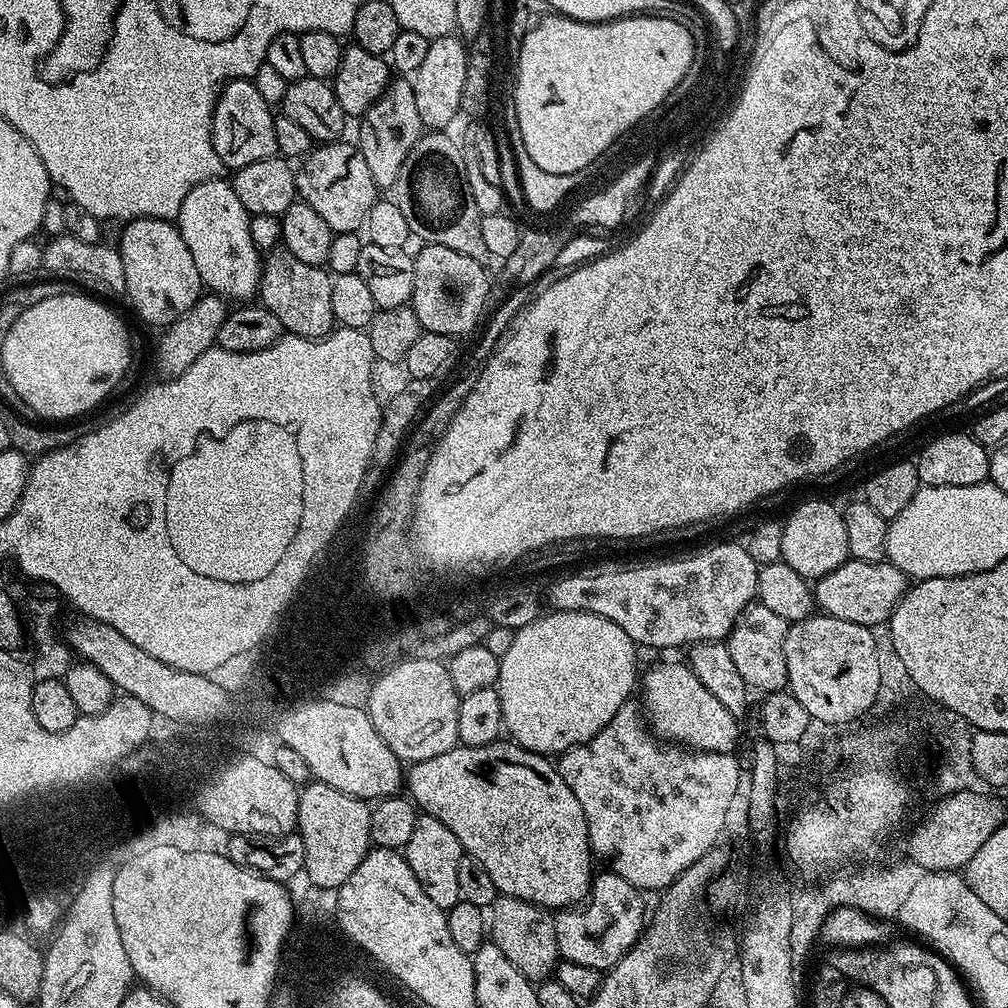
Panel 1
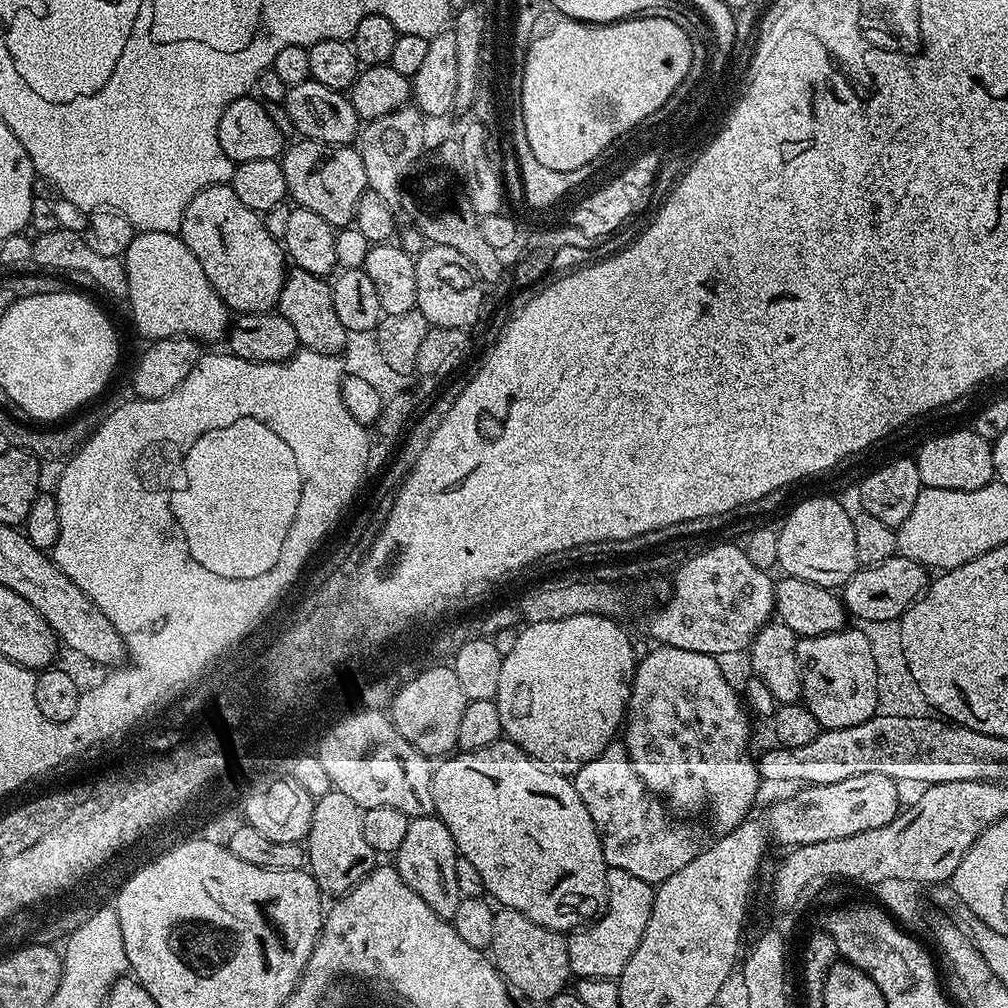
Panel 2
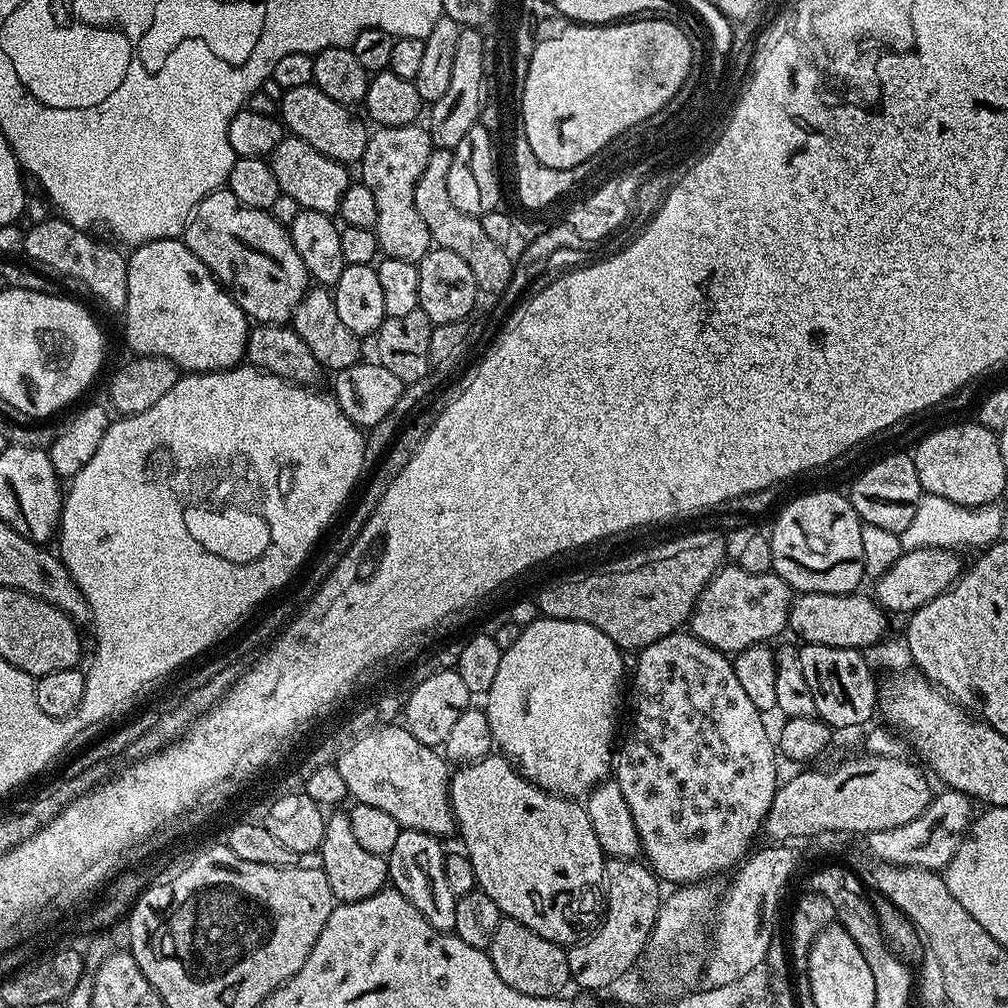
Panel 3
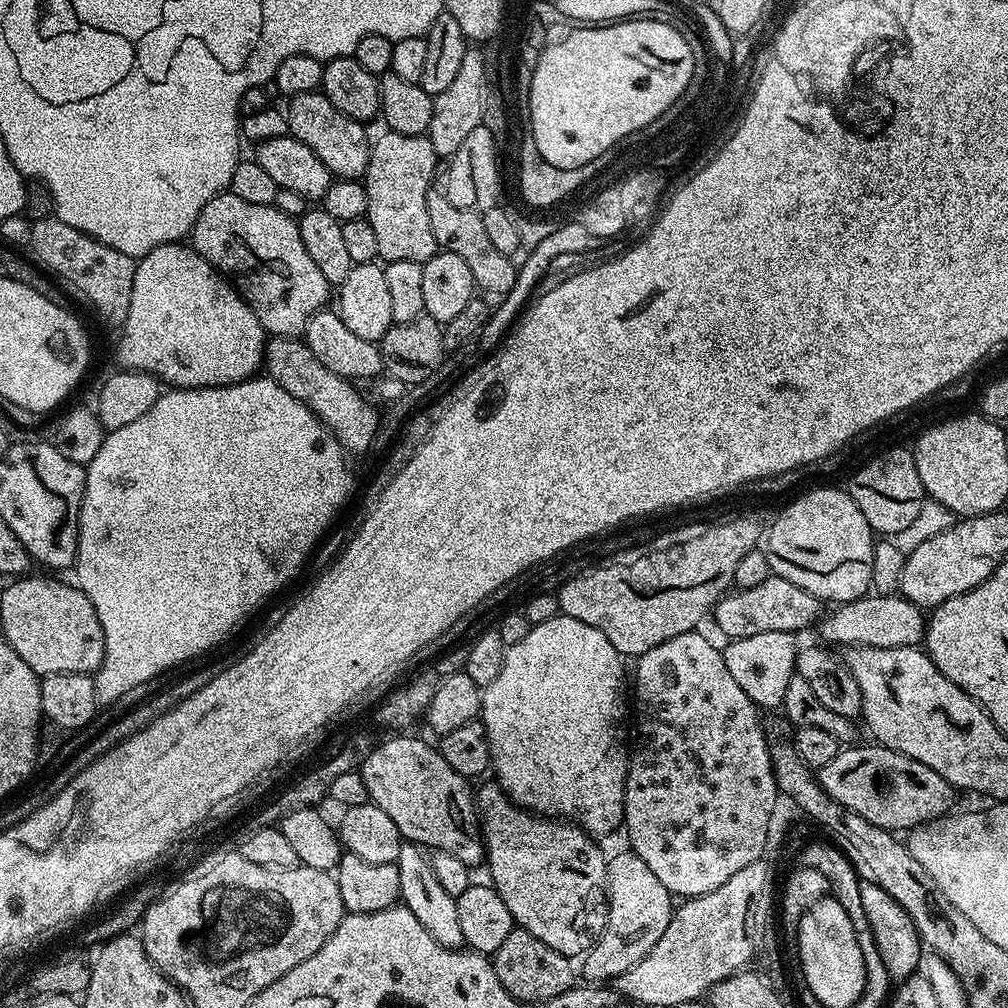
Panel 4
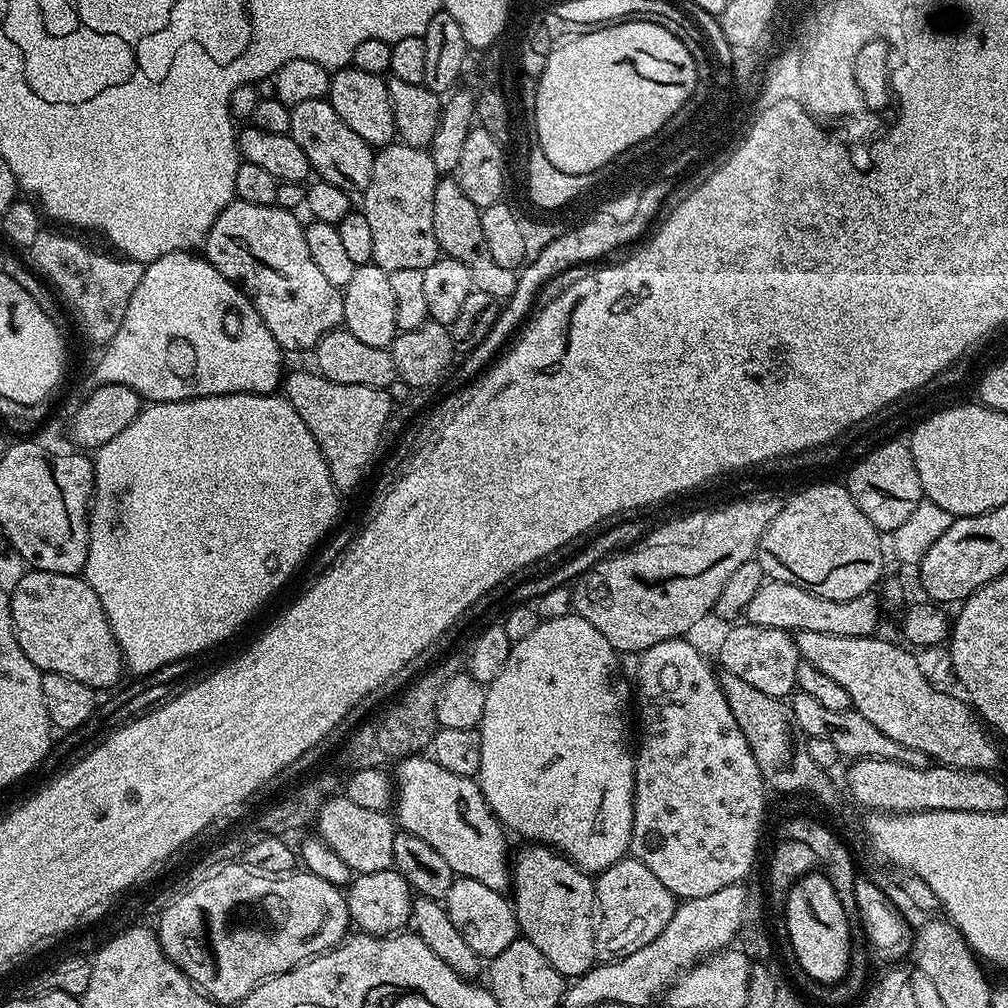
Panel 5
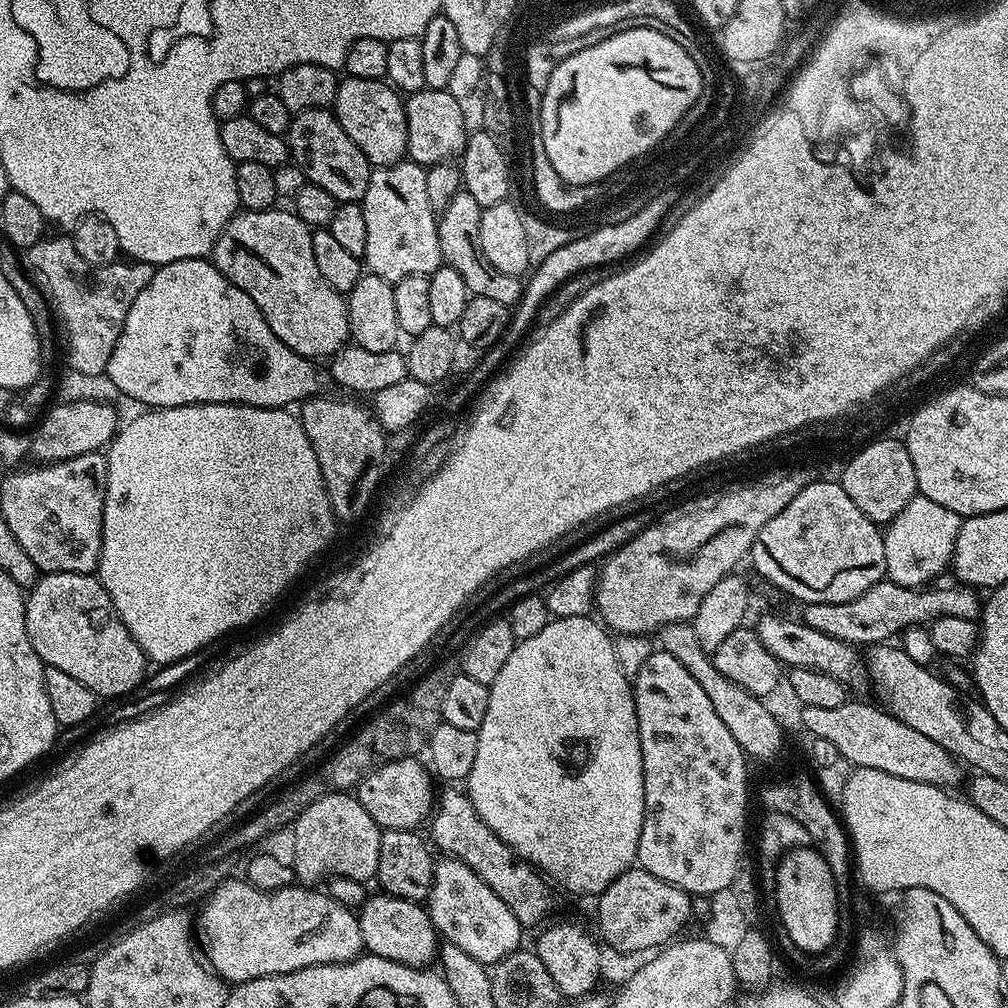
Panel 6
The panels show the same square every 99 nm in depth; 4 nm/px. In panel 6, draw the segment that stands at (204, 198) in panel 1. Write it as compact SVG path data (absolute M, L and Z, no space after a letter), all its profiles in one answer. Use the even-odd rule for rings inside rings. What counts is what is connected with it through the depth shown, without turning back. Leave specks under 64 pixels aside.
M273 206L265 212L237 211L222 234L218 234L210 259L216 269L238 290L254 298L270 330L299 356L331 358L349 343L348 305L318 274L314 263L313 229L296 217L295 211L279 212Z

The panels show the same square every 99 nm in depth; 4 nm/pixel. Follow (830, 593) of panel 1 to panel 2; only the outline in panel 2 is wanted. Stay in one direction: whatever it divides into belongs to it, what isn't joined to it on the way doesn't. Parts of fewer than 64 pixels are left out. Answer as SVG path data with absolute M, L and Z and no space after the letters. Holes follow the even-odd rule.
M899 554L886 558L878 566L861 567L851 578L842 585L844 607L849 613L857 616L860 622L869 620L885 621L899 620L906 609L918 597L924 595L924 589L930 583L929 569Z

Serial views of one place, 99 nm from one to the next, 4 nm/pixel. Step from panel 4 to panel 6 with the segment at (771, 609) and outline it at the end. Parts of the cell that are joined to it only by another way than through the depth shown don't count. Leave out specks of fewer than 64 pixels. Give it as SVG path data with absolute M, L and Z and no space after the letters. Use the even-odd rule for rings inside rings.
M885 578L879 580L874 586L870 586L870 590L866 590L866 594L858 594L858 598L850 598L850 602L814 602L813 604L804 604L802 608L804 610L802 623L814 630L822 630L822 634L830 634L830 638L838 638L847 644L871 646L899 637L905 628L928 626L931 625L933 620L946 616L979 621L982 611L982 596L977 589L967 586L955 586L956 588L932 587L936 586L928 586L923 590L920 588L907 588Z

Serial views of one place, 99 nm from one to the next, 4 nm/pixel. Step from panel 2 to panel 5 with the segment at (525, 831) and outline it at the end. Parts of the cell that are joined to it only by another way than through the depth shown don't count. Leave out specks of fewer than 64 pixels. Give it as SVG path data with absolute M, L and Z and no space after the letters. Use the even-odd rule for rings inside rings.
M528 842L520 853L515 853L512 870L512 887L510 900L516 913L516 926L523 939L534 942L542 954L546 954L546 962L554 966L565 978L575 978L589 972L598 960L596 950L596 926L598 909L596 906L596 886L593 877L582 871L572 860L543 844Z

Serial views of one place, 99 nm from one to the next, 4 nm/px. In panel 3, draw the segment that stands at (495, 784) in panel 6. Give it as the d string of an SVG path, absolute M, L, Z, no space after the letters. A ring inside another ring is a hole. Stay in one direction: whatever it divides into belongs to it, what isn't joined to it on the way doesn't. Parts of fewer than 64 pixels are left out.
M541 618L535 620L530 626L520 629L518 642L514 646L502 651L502 662L498 662L498 675L494 677L494 686L486 694L488 704L483 705L484 713L488 716L492 739L495 747L503 755L514 758L520 771L531 784L536 784L546 792L553 792L555 796L567 796L569 798L584 798L598 784L609 779L614 768L614 745L616 740L616 719L620 716L620 687L625 687L624 660L622 649L618 647L602 630L590 626L586 622L570 622L569 620L550 620Z

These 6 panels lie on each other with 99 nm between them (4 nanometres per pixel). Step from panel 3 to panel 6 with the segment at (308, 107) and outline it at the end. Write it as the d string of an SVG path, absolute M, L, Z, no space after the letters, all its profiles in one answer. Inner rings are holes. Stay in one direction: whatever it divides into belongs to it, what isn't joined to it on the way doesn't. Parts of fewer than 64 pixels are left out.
M332 108L302 110L293 115L286 133L288 151L291 159L304 171L305 181L314 186L322 186L338 202L360 202L370 186L373 165L369 164L366 154L354 146L350 134L342 130Z

